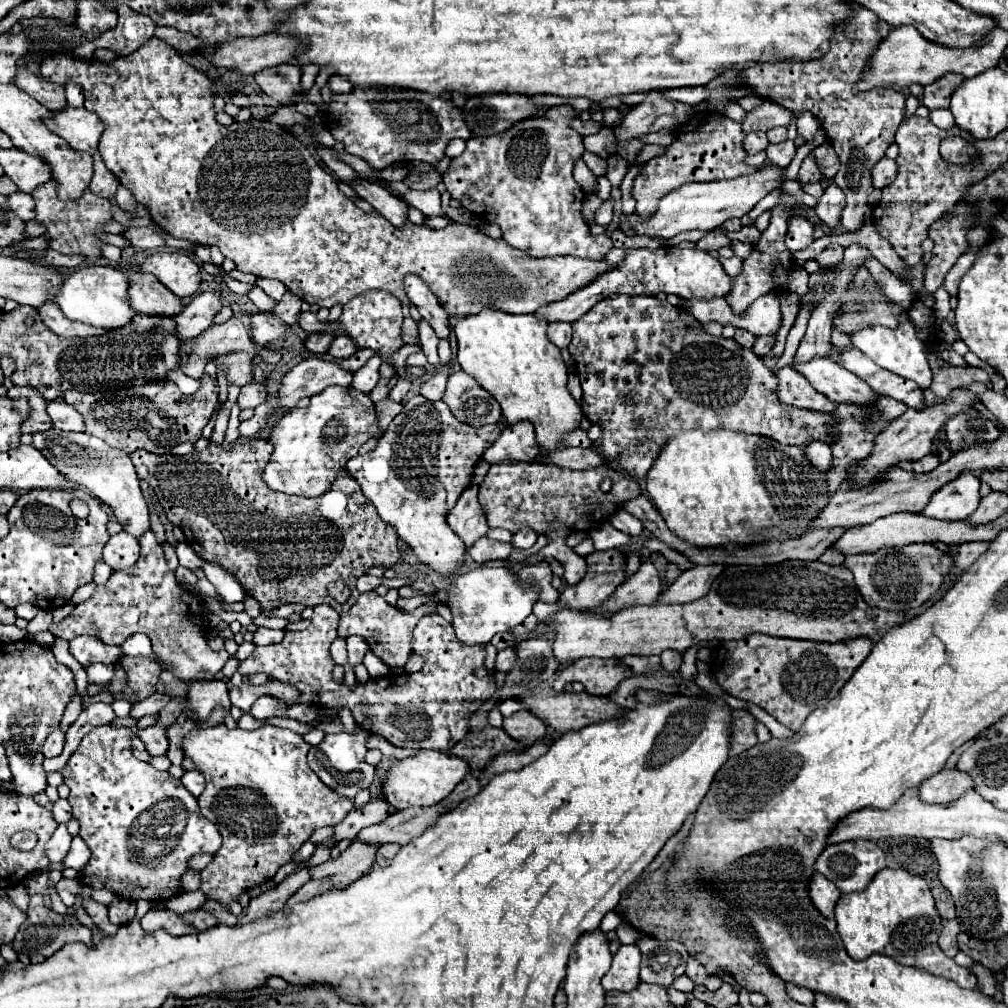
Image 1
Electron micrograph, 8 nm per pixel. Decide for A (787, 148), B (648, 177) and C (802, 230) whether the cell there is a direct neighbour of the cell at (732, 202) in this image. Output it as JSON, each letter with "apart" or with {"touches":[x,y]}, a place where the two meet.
{"A":{"touches":[775,165]},"B":{"touches":[690,183]},"C":"apart"}

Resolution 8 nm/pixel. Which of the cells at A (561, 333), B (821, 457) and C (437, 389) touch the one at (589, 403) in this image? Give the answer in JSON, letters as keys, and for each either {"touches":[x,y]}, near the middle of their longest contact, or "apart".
{"A":{"touches":[571,336]},"B":{"touches":[817,440]},"C":"apart"}

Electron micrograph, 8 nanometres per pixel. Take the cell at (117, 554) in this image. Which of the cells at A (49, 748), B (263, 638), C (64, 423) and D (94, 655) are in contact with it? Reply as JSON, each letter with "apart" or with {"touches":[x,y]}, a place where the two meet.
{"A":"apart","B":"apart","C":"apart","D":"apart"}

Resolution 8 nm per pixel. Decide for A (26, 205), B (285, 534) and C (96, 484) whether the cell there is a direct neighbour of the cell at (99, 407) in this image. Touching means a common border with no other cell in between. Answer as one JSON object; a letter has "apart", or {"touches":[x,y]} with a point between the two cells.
{"A":"apart","B":{"touches":[149,452]},"C":{"touches":[108,443]}}

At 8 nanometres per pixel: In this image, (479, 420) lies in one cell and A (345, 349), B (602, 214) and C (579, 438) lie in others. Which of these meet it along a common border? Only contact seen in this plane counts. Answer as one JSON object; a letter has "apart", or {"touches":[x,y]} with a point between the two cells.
{"A":"apart","B":"apart","C":"apart"}

